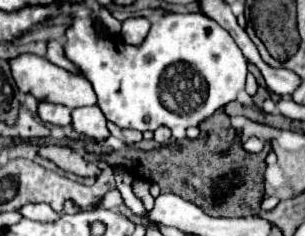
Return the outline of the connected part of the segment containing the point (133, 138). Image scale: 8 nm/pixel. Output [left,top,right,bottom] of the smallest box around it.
[109,122,143,144]

